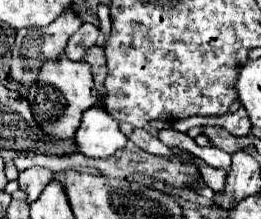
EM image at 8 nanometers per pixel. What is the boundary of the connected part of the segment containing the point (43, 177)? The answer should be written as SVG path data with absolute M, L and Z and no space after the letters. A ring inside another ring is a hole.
M30 167L26 171L22 171L18 175L18 183L20 183L20 189L26 191L28 195L28 201L36 201L36 197L40 197L42 189L46 187L46 183L52 181L52 171L50 169L44 169L44 167Z

